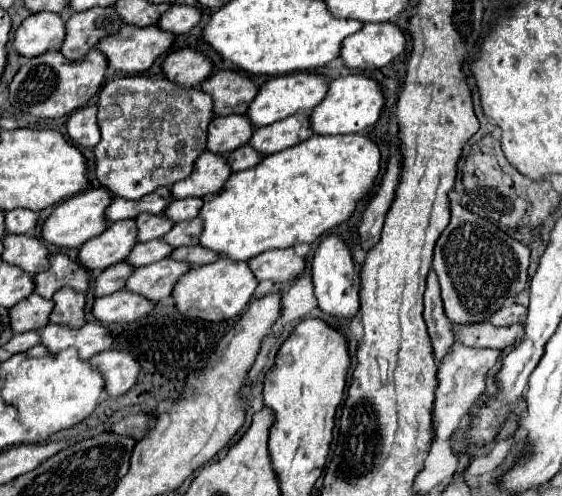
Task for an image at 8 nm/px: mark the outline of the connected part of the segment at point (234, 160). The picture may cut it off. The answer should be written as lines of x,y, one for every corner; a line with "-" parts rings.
242,145
242,147
234,149
234,151
230,151
228,157
226,157
232,171
244,171
248,167
254,167
260,159
262,159
262,155
256,153
250,145

